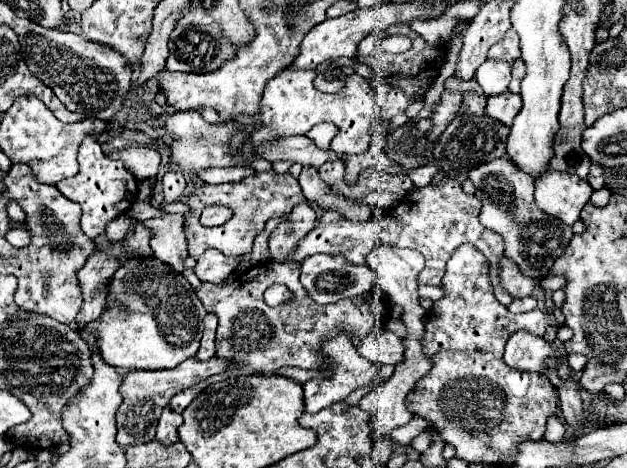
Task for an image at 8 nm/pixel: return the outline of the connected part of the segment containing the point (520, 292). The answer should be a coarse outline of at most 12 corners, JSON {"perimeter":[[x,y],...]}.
{"perimeter":[[501,258],[501,282],[513,298],[525,298],[537,284]]}

